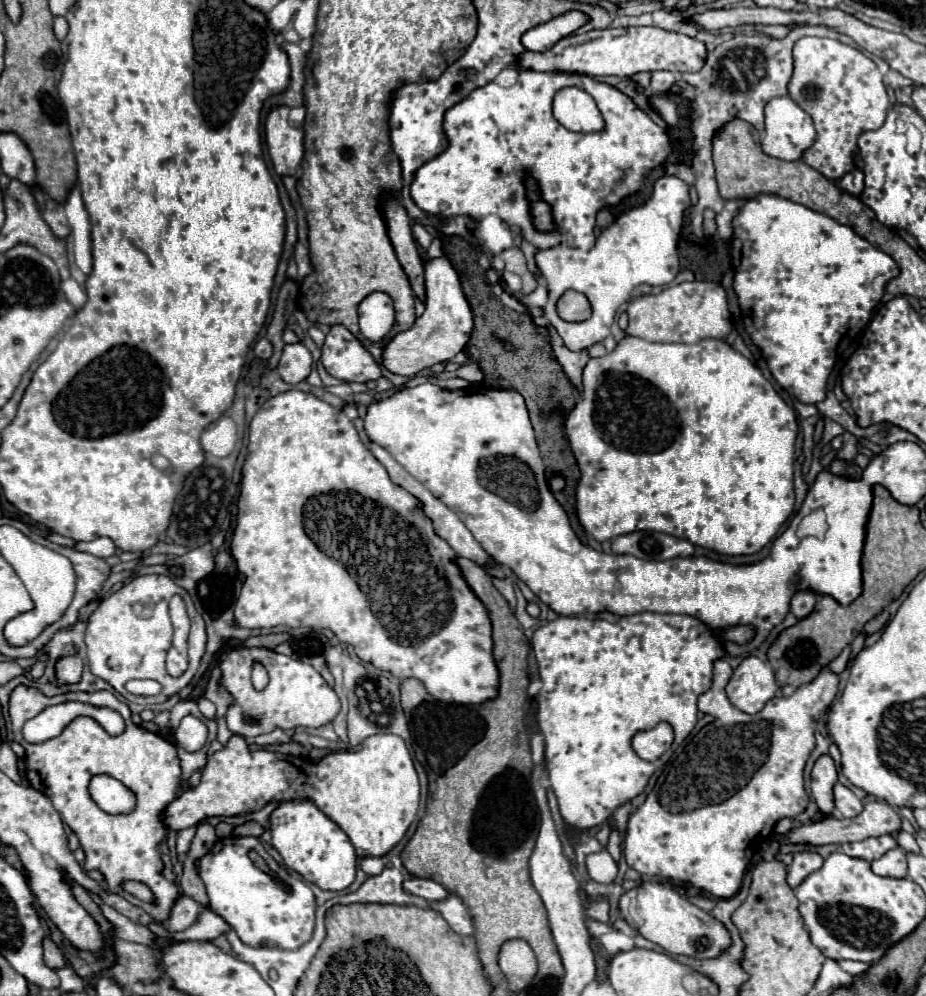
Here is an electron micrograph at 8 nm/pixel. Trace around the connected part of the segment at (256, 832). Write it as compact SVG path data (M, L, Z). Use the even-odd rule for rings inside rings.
M249 820L249 822L241 824L241 826L235 826L233 834L235 836L257 836L259 838L263 834L263 826L259 826L255 820Z

